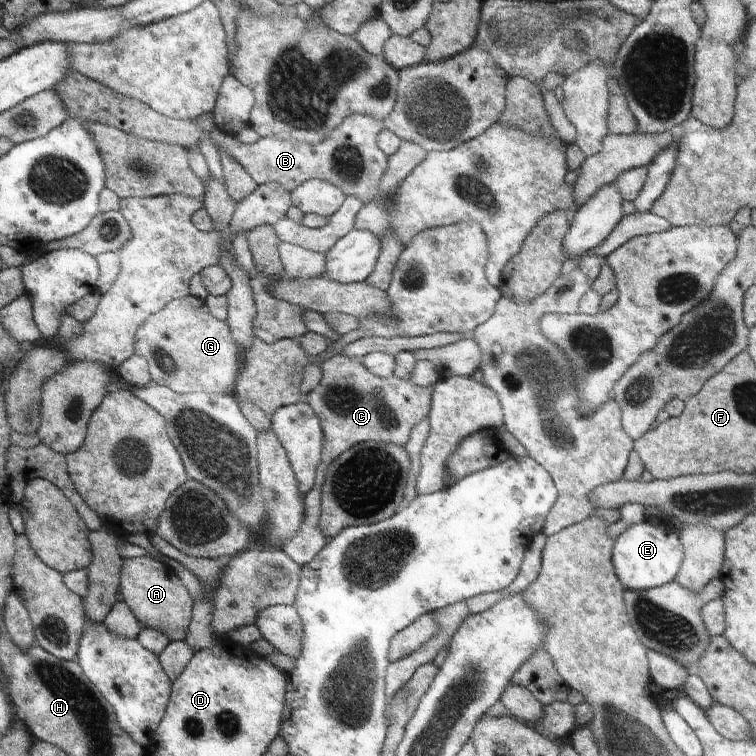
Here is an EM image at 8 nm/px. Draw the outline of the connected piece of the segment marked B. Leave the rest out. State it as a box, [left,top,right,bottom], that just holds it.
[212,114,389,205]

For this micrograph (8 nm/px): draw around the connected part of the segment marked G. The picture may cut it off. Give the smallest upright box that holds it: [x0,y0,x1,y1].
[134,296,240,395]

